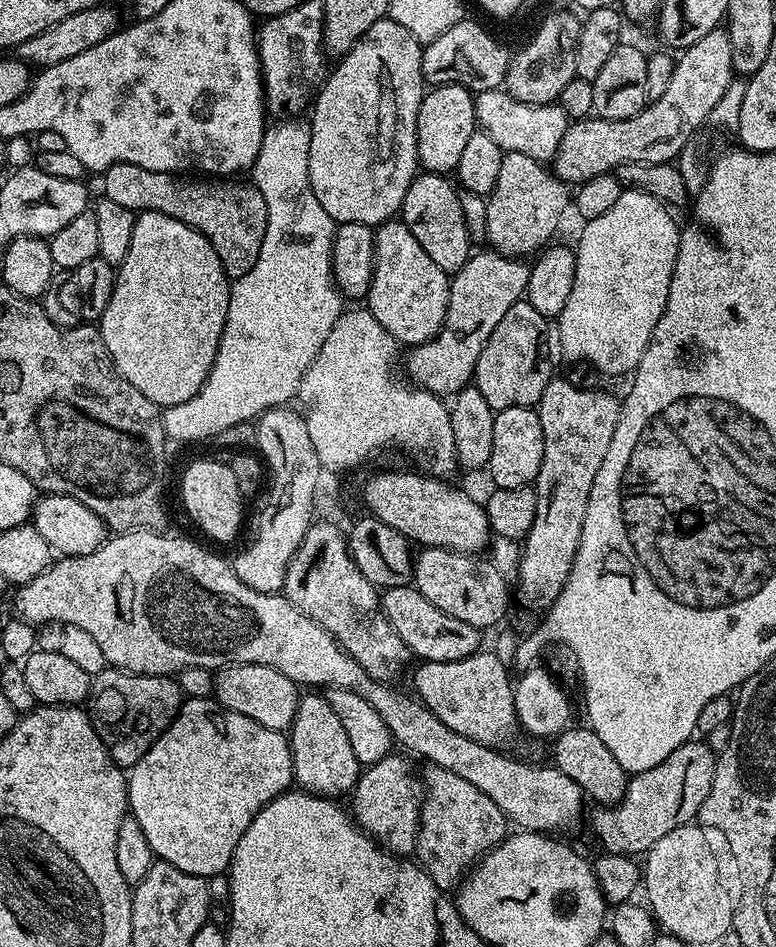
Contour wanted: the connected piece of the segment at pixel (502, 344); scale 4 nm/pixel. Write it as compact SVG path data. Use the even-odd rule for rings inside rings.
M521 298L506 310L502 322L498 322L490 342L482 346L474 377L474 387L482 390L482 398L490 402L495 413L522 406L530 408L539 405L542 390L553 379L552 364L548 361L548 324L549 317L538 314L526 298Z

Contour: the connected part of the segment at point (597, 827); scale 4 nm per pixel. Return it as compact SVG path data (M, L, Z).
M703 739L687 740L670 758L645 772L637 772L625 786L625 796L611 807L597 807L592 816L592 832L604 852L639 857L647 854L660 838L699 817L702 802L714 782L717 753Z

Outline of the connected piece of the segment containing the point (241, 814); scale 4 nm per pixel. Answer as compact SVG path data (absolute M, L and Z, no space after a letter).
M188 698L181 703L179 712L172 720L172 725L159 736L154 742L154 746L150 746L150 750L146 750L146 754L142 754L142 758L130 769L127 777L130 816L131 819L138 822L138 826L142 826L142 834L146 834L146 842L150 842L153 857L156 860L170 862L170 866L178 866L178 870L191 876L213 878L212 876L218 875L219 872L227 873L229 871L232 855L242 834L246 834L246 826L250 826L250 822L254 822L254 818L271 800L278 798L283 792L289 791L293 787L292 745L285 733L275 732L266 726L258 726L258 722L254 722L254 718L246 718L246 714L234 714L230 710L220 707L215 699L194 700Z

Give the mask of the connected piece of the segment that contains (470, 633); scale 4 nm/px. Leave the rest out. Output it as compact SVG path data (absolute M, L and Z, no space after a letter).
M411 583L383 589L380 605L390 626L394 626L398 638L402 638L417 661L458 662L481 651L481 629L470 626L470 622L453 618L451 614L446 614L446 610L438 610L438 606L434 606L434 602L427 600Z

